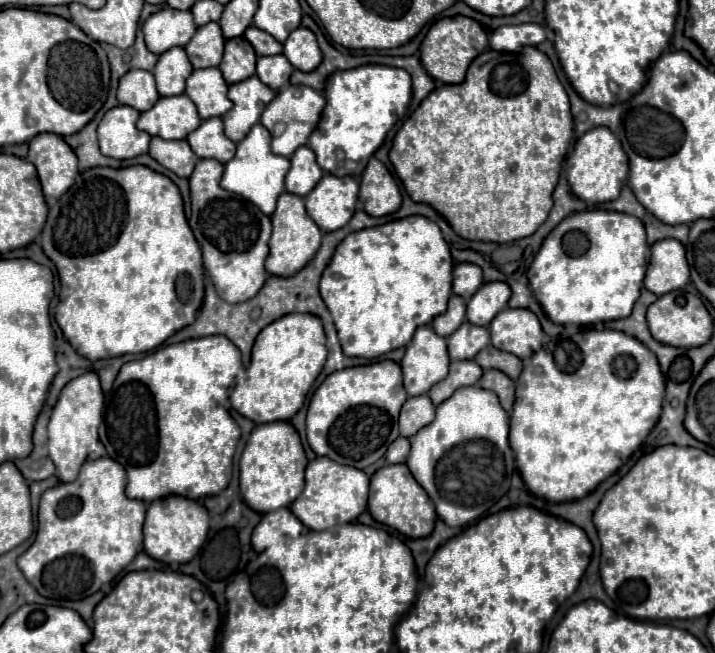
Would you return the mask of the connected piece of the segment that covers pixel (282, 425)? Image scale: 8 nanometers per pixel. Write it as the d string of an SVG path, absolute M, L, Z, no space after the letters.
M268 422L252 430L240 458L240 494L244 502L264 514L290 506L304 490L304 468L308 460L298 432L290 422Z

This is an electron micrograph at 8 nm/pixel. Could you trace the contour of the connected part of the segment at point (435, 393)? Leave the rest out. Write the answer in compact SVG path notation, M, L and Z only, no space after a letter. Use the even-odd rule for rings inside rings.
M458 360L458 362L452 362L448 376L444 380L440 380L440 384L432 386L430 392L428 392L428 396L438 406L448 396L452 396L452 392L456 388L474 386L480 380L480 376L482 376L482 368L474 360Z

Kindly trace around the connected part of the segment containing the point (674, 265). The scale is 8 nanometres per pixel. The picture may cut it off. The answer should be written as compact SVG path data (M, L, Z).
M664 238L652 244L652 258L648 264L648 272L644 278L644 286L654 292L656 296L662 296L664 292L672 292L682 288L686 282L690 280L690 270L688 270L688 262L686 262L686 249L678 240L674 238Z

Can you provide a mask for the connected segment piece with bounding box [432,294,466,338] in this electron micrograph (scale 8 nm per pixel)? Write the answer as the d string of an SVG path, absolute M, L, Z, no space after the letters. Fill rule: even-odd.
M450 296L448 300L448 308L444 314L436 316L432 320L432 328L440 334L440 336L450 336L466 318L466 300L462 296Z

